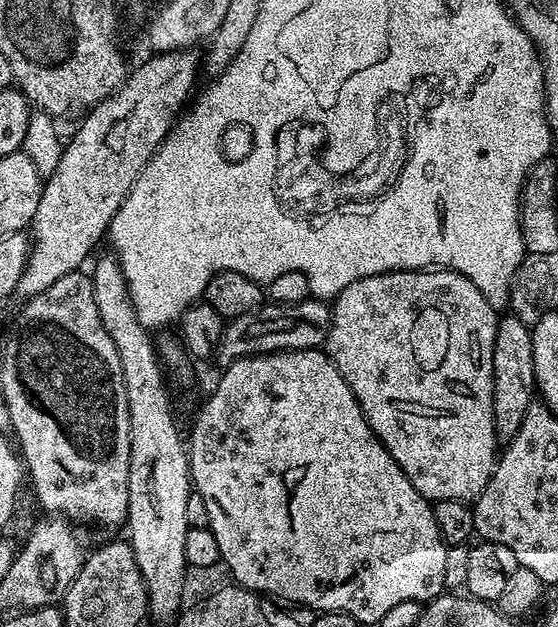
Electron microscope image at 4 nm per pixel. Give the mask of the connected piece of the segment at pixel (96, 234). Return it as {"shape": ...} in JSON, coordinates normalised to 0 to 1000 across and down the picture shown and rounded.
{"shape":[[[306,78],[303,85],[280,85],[267,97],[254,99],[246,110],[242,105],[201,153],[176,163],[149,182],[151,195],[138,203],[136,214],[124,225],[120,220],[108,241],[104,266],[97,266],[97,273],[84,278],[72,303],[68,337],[61,337],[54,360],[50,418],[29,459],[29,467],[39,470],[38,475],[68,470],[82,464],[82,458],[104,451],[104,445],[138,434],[149,424],[143,421],[170,400],[172,389],[188,383],[194,357],[201,354],[211,330],[219,330],[226,311],[240,298],[240,285],[247,285],[254,266],[269,260],[287,230],[301,220],[312,195],[324,185],[333,163],[346,153],[351,110],[355,116],[360,104],[360,86],[351,86],[344,78]]]}

